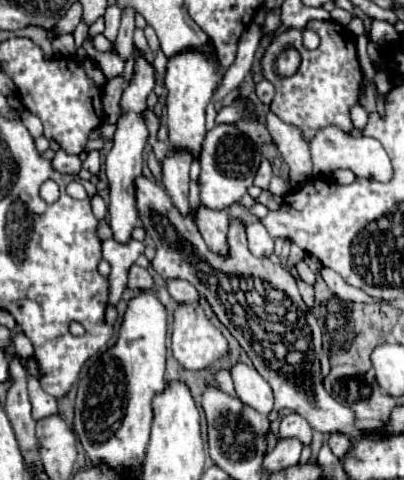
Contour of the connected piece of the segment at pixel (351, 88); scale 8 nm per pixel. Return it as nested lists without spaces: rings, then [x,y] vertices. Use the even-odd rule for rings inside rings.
[[[310,20],[306,28],[314,30],[320,36],[320,46],[316,50],[306,50],[302,46],[302,32],[292,28],[292,30],[282,32],[280,36],[274,36],[270,46],[262,54],[262,60],[260,60],[262,74],[276,88],[276,96],[270,104],[270,110],[286,124],[298,126],[302,130],[302,136],[306,142],[310,142],[316,136],[316,132],[326,126],[338,126],[346,134],[352,134],[354,126],[350,120],[350,110],[352,110],[352,106],[360,104],[362,88],[364,88],[364,74],[362,74],[358,58],[356,58],[356,36],[346,26],[342,26],[334,20],[326,20],[326,22]],[[286,46],[294,46],[302,54],[300,70],[288,78],[288,82],[290,82],[288,90],[302,98],[278,98],[278,82],[282,82],[282,80],[278,80],[278,76],[274,74],[272,60]]]

